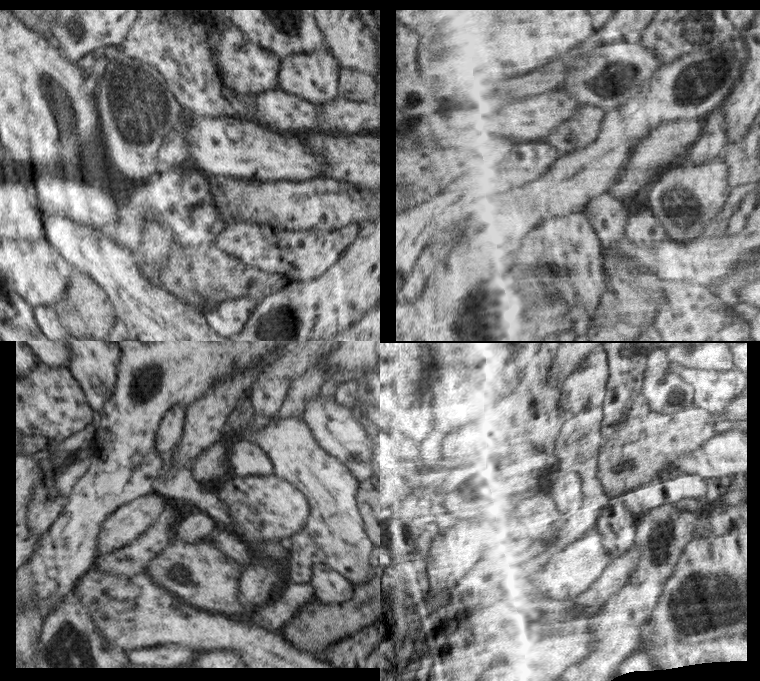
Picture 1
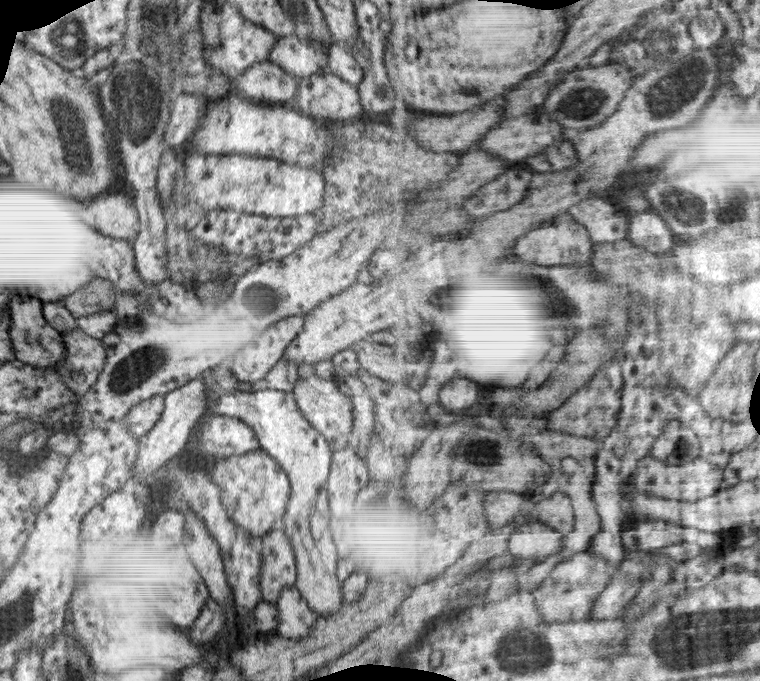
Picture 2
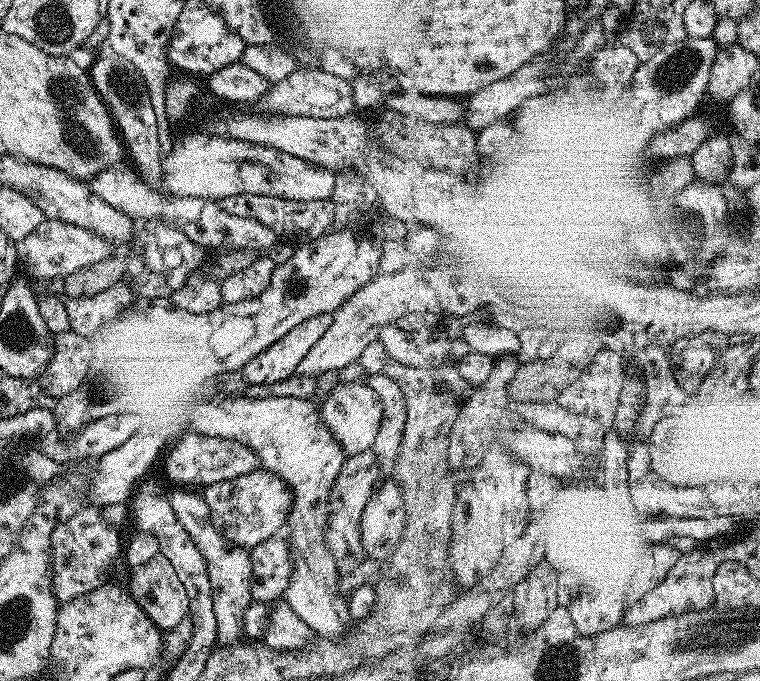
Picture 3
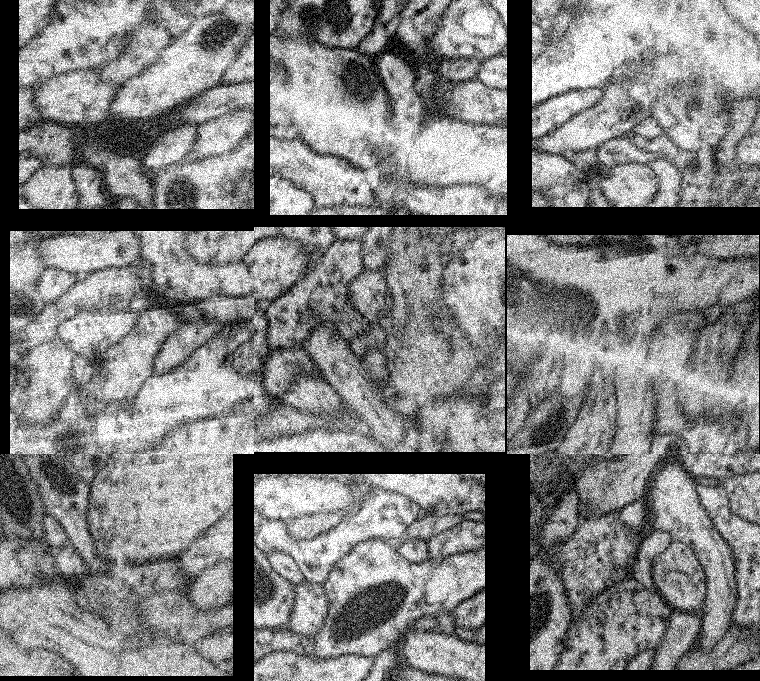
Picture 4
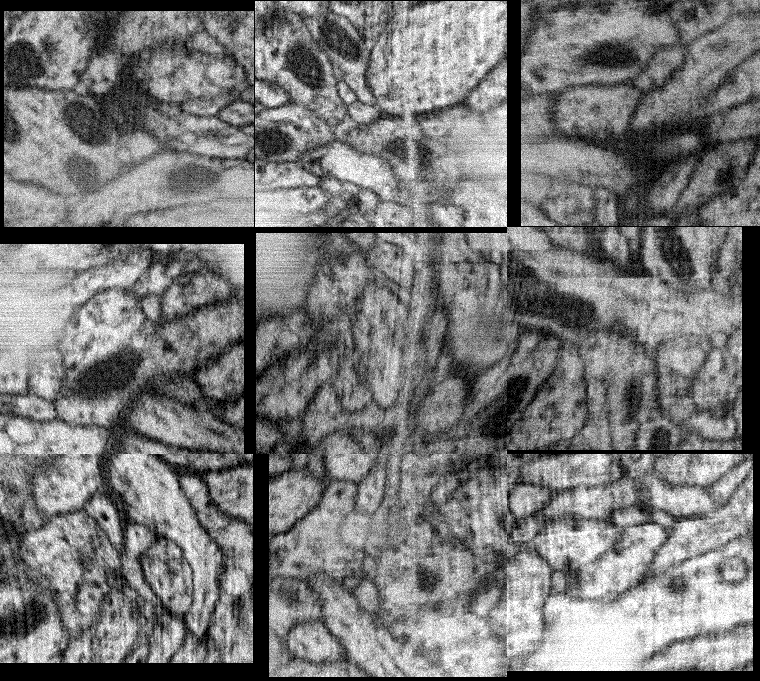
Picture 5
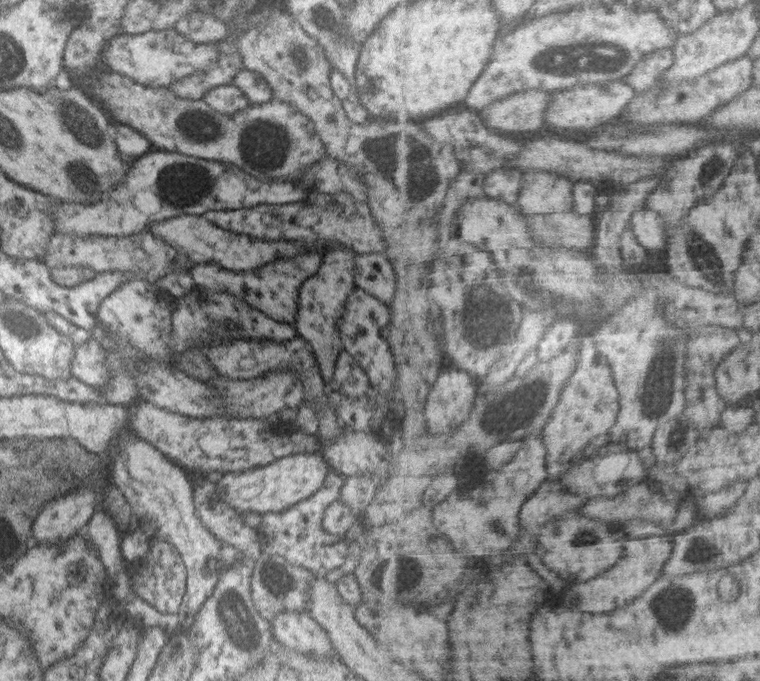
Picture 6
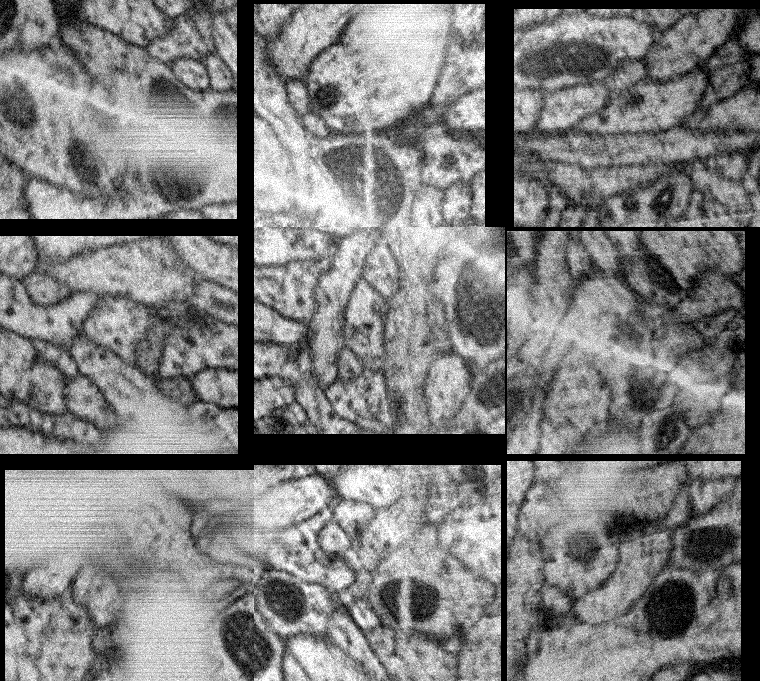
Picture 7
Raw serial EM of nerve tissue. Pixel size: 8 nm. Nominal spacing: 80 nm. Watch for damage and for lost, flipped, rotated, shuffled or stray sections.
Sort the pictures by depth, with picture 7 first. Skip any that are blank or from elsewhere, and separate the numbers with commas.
7, 6, 5, 4, 3, 2, 1

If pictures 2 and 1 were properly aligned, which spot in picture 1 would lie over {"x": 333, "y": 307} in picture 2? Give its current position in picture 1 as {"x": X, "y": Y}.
{"x": 349, "y": 340}

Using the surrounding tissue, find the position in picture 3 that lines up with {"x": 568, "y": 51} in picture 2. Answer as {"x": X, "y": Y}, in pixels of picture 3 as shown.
{"x": 579, "y": 29}

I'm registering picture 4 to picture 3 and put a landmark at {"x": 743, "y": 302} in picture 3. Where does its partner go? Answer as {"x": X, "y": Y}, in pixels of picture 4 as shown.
{"x": 713, "y": 266}

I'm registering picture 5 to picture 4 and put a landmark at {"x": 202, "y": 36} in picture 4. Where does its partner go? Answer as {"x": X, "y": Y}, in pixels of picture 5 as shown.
{"x": 705, "y": 52}

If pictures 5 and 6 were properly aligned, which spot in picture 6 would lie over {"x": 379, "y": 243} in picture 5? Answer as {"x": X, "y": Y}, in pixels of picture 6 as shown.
{"x": 362, "y": 256}

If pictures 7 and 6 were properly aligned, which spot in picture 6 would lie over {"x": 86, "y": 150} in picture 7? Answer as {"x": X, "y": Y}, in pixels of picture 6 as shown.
{"x": 87, "y": 176}

